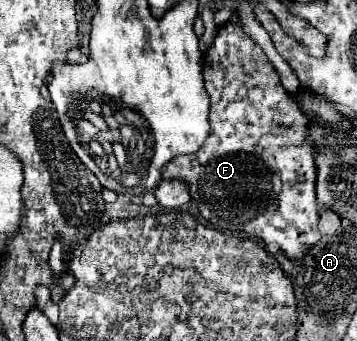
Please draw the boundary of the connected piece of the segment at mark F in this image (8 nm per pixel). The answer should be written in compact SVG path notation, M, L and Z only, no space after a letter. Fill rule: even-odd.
M229 21L223 27L219 27L213 45L205 51L203 77L205 77L205 89L207 89L207 93L211 97L211 133L209 133L207 141L203 143L203 147L197 153L193 153L193 155L177 155L175 159L171 159L171 163L167 163L167 167L163 167L163 179L171 179L173 177L173 179L183 179L185 183L189 183L191 185L191 197L197 201L201 217L211 227L215 227L219 231L233 231L233 233L235 231L237 233L243 231L247 235L255 235L255 237L263 239L267 245L269 243L277 243L289 259L303 257L305 251L309 247L313 247L319 241L319 237L321 237L321 233L317 229L319 211L317 211L317 197L315 197L315 159L313 159L313 147L305 141L305 125L307 125L305 123L305 115L299 115L295 99L281 87L279 75L271 67L271 63L269 63L267 55L263 53L263 49L249 35L245 35L241 25L235 23L235 21Z

